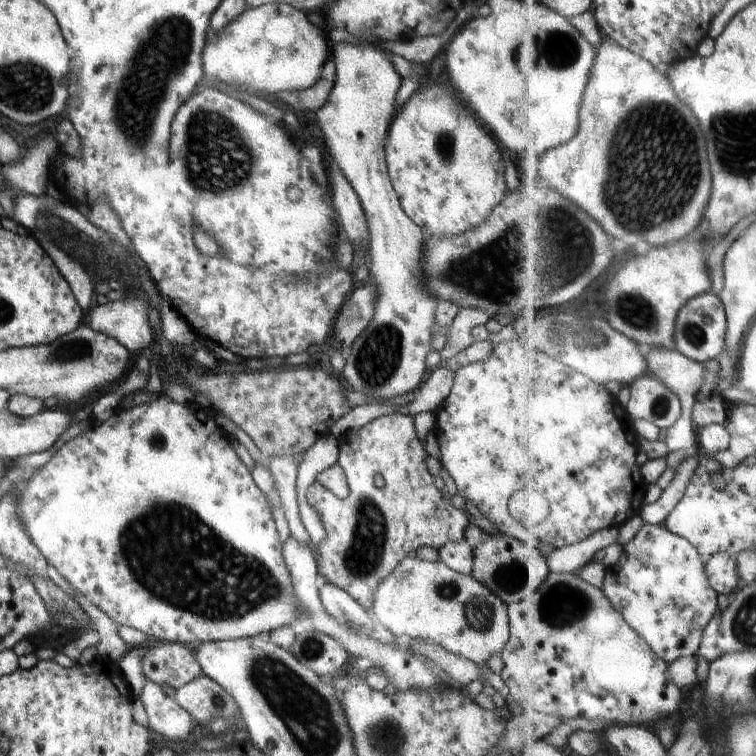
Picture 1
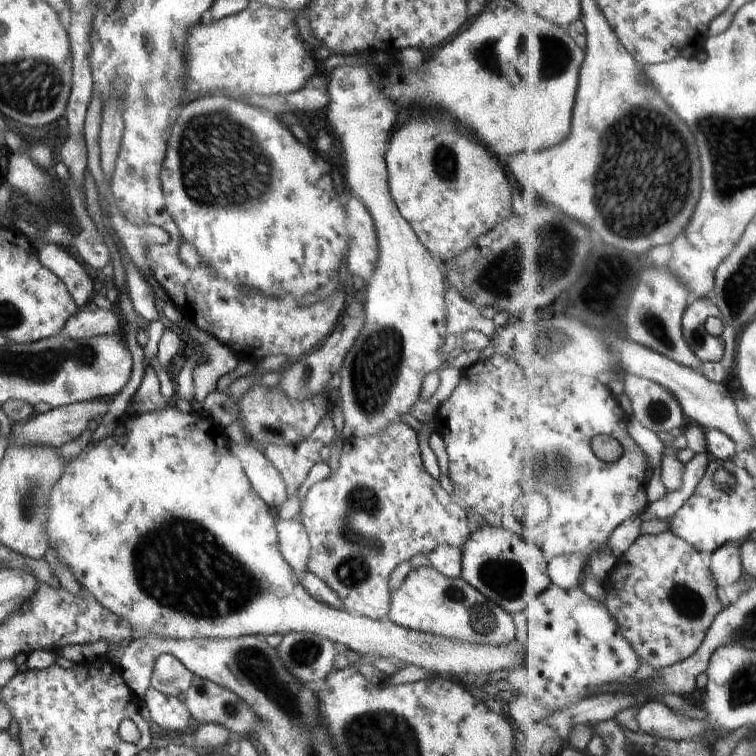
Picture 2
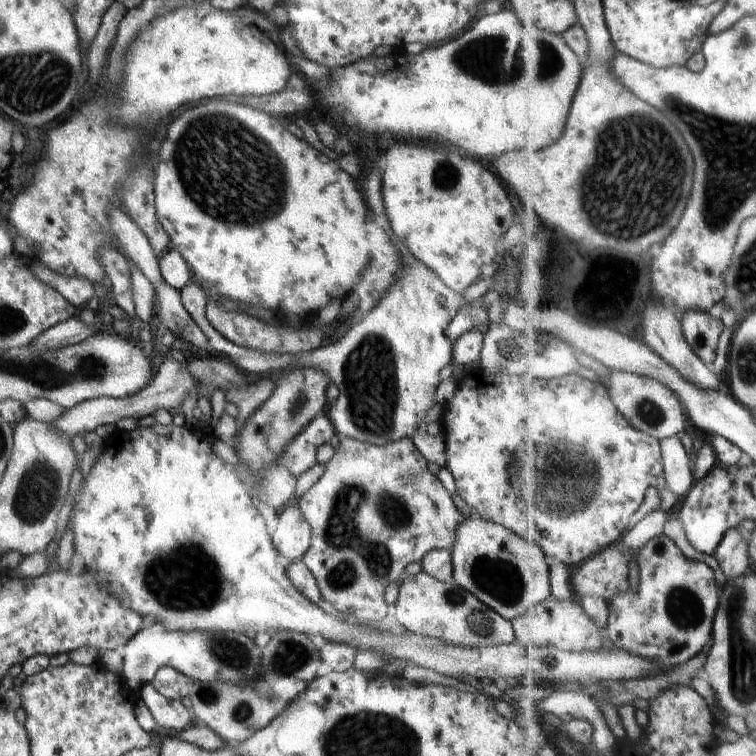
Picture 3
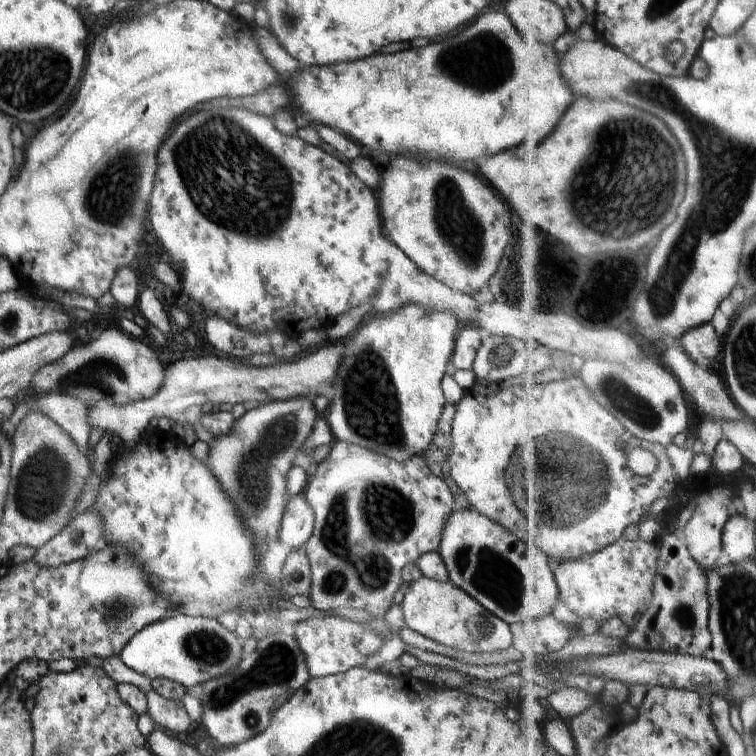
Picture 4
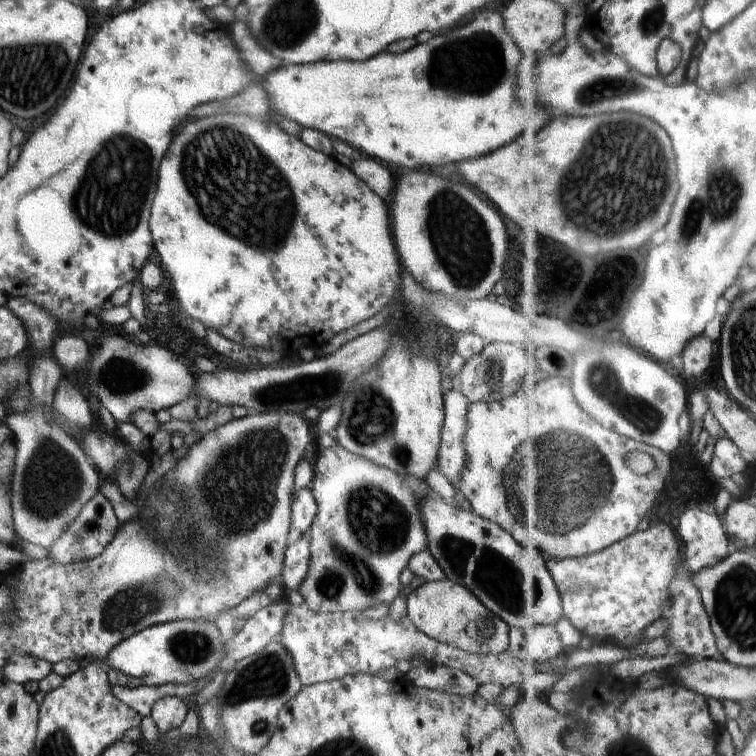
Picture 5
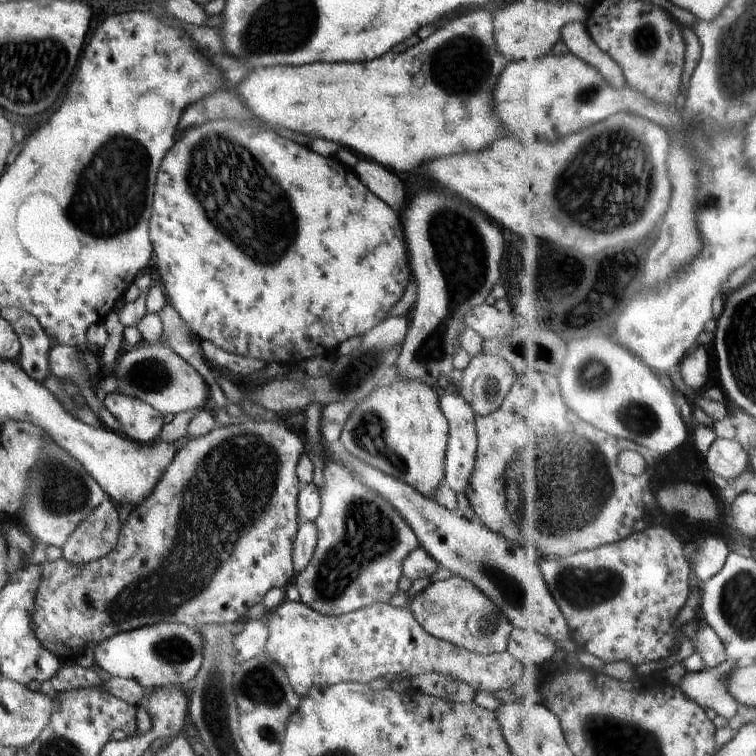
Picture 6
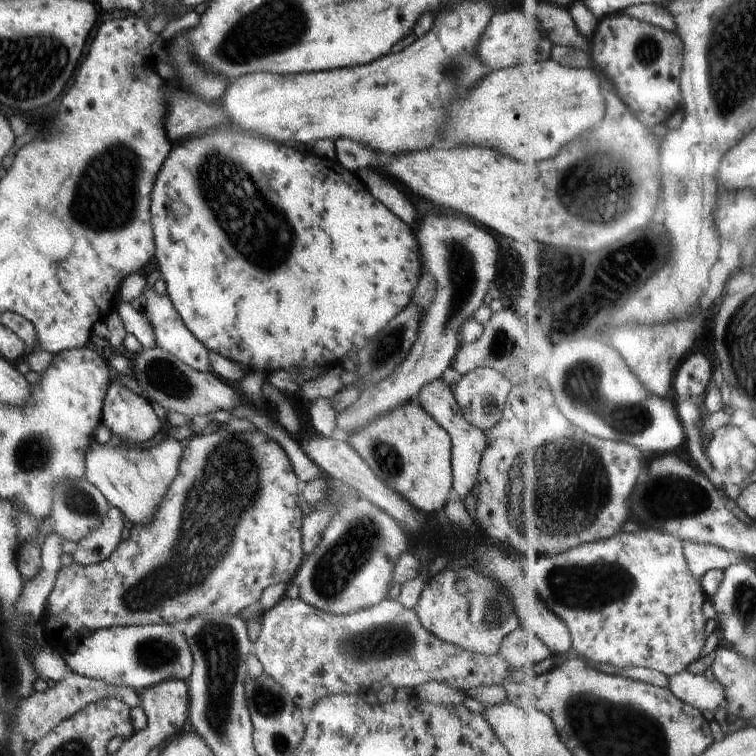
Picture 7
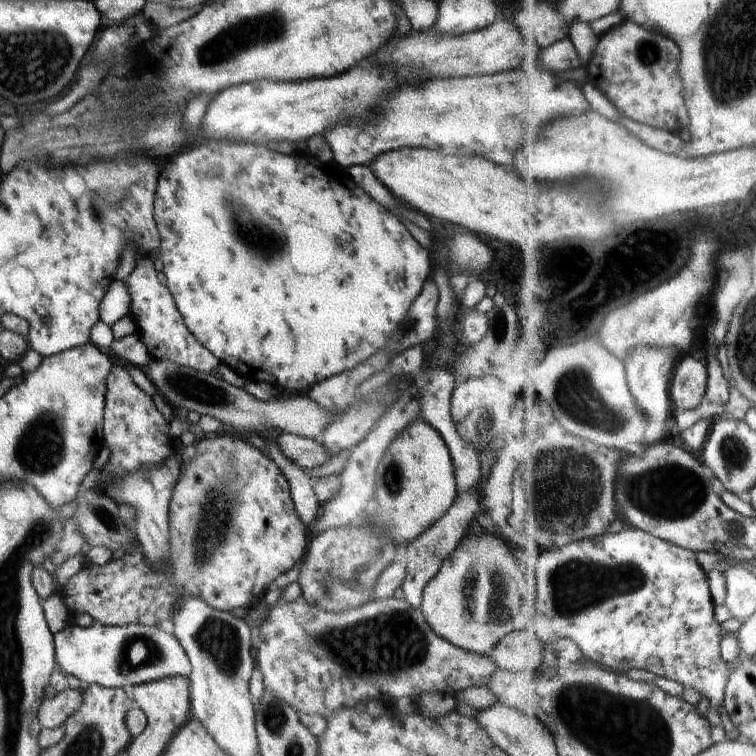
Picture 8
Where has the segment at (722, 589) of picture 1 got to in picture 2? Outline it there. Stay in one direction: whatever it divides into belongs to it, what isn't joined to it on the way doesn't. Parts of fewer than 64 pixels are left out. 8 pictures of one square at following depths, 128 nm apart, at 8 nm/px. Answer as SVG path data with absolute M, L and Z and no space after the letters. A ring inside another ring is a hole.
M730 542L712 555L711 568L720 586L730 586L744 577L742 545Z

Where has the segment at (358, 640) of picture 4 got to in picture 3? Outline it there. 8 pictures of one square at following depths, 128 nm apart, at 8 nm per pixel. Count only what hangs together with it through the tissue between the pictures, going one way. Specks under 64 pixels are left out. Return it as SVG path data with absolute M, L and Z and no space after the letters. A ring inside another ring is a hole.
M326 640L325 645L318 648L320 667L317 676L321 677L330 674L330 672L348 670L353 666L354 654L357 652L356 646L352 646L352 644Z

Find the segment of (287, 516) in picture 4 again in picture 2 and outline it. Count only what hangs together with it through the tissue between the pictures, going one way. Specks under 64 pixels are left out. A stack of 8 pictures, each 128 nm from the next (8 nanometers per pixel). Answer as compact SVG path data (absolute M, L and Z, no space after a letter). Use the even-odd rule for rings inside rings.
M299 517L279 519L276 522L278 546L284 560L298 577L308 571L308 556L311 549L310 539Z

